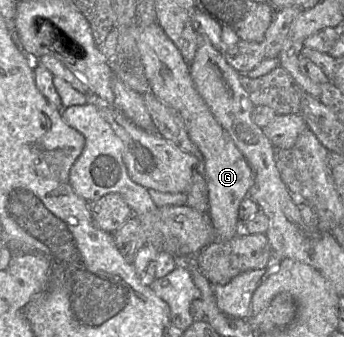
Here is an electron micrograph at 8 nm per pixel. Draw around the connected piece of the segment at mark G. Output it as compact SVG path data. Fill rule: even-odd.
M154 23L142 30L138 30L136 41L146 78L151 86L151 92L180 115L191 141L197 146L201 153L205 163L205 178L208 188L208 214L217 240L228 241L239 232L239 206L241 201L249 195L250 189L254 184L254 172L228 132L219 124L206 102L198 93L190 75L189 64L184 60L177 47L166 35L162 27L158 23Z

